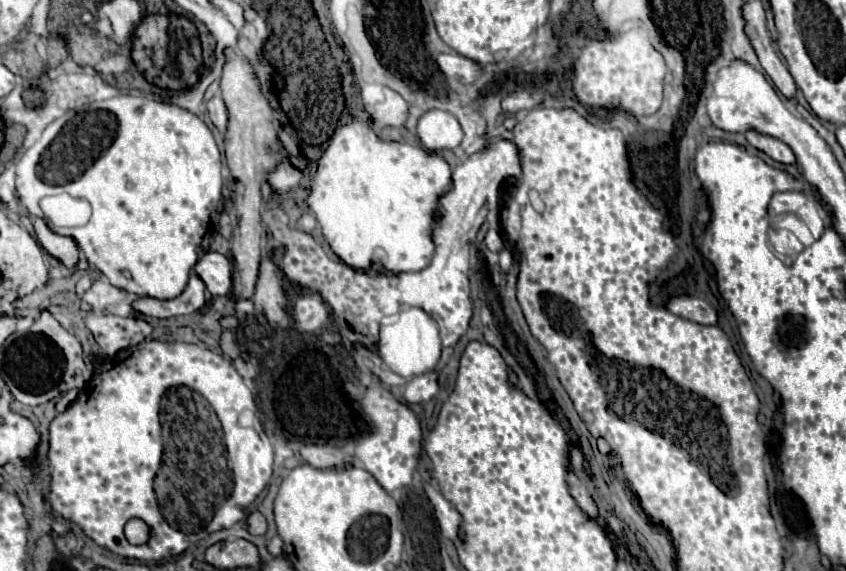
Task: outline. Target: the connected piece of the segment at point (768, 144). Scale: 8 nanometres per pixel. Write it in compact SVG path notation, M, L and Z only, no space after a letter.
M746 132L746 138L748 142L758 148L760 152L768 154L772 160L776 162L782 162L782 164L796 164L796 156L794 152L790 150L790 146L786 146L784 142L776 140L776 138L770 138L770 136L762 136L762 134L756 134L756 132Z

